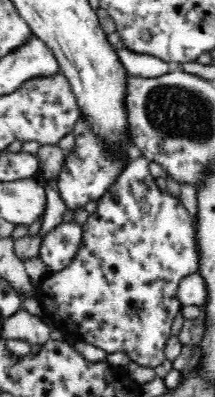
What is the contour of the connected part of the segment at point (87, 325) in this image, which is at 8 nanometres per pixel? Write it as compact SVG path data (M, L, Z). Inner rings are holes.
M136 151L131 153L129 164L122 170L118 179L108 188L108 192L104 193L100 199L97 199L96 210L81 225L83 229L82 241L70 265L67 265L66 269L62 269L62 271L43 276L34 291L34 295L42 304L43 315L51 321L54 327L62 330L68 339L86 341L108 354L124 352L128 355L131 362L136 363L138 366L152 368L154 370L156 367L162 365L165 360L164 351L166 342L171 336L170 327L172 327L172 321L174 321L174 317L178 315L178 311L182 307L177 298L179 283L182 278L199 271L199 259L196 255L196 248L194 248L194 227L192 227L192 216L190 216L190 212L184 207L180 198L158 188L156 179L152 177L148 169L149 162L140 153Z

